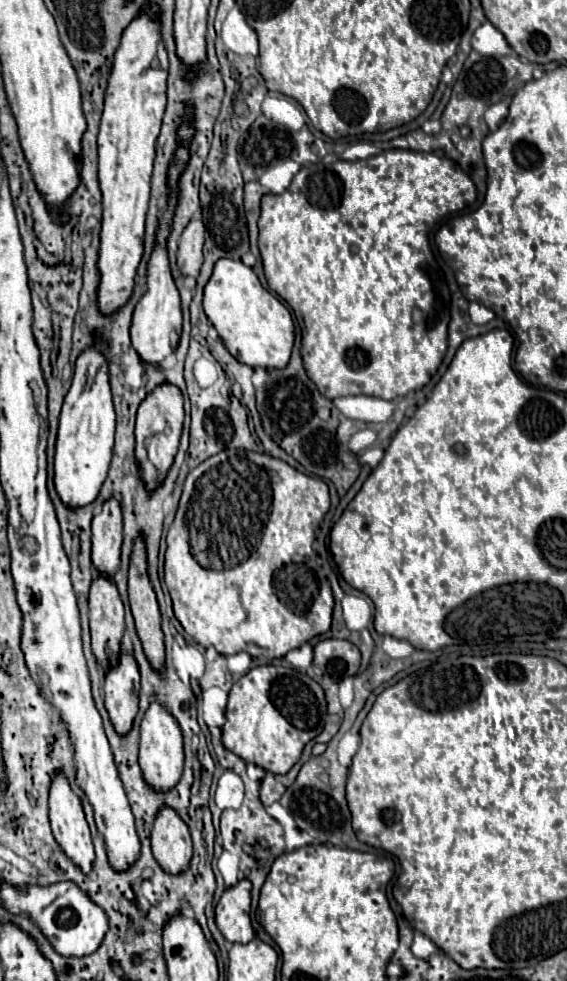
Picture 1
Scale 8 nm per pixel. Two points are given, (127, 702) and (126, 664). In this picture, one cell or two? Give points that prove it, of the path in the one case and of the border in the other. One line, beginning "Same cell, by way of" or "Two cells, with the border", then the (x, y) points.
Same cell, by way of (119, 675)

